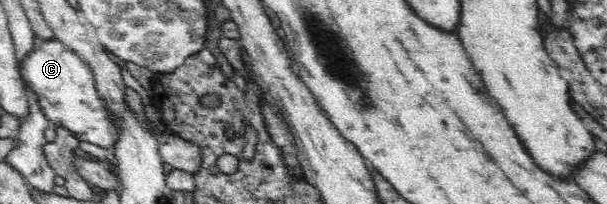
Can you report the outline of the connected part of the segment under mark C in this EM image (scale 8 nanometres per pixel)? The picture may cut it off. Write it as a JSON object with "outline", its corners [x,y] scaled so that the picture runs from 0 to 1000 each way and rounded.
{"outline":[[[58,176],[56,250],[36,294],[33,328],[40,407],[56,446],[63,510],[82,613],[102,623],[132,696],[147,696],[181,735],[199,627],[178,564],[163,466],[153,441],[155,358],[147,314],[137,304],[119,240],[104,225],[96,191]]]}

